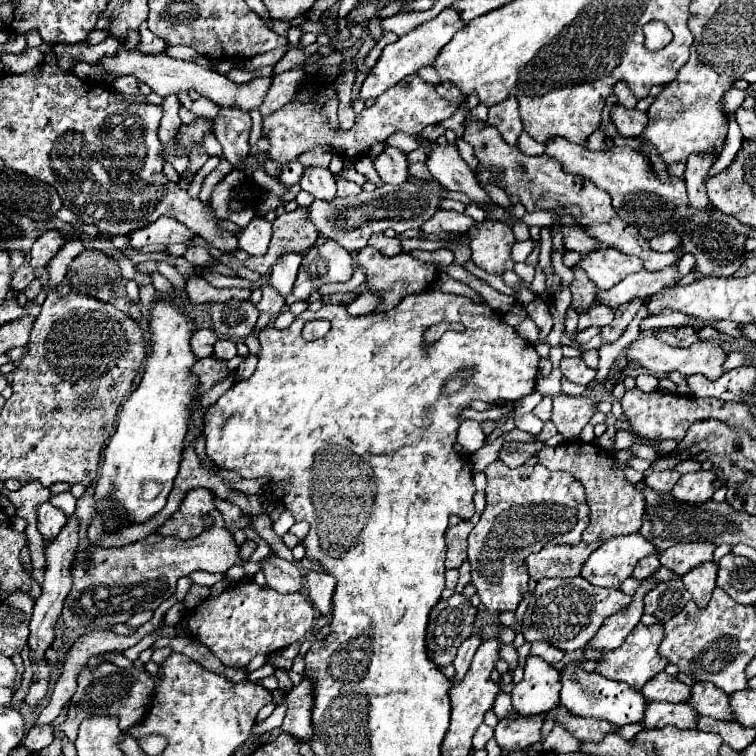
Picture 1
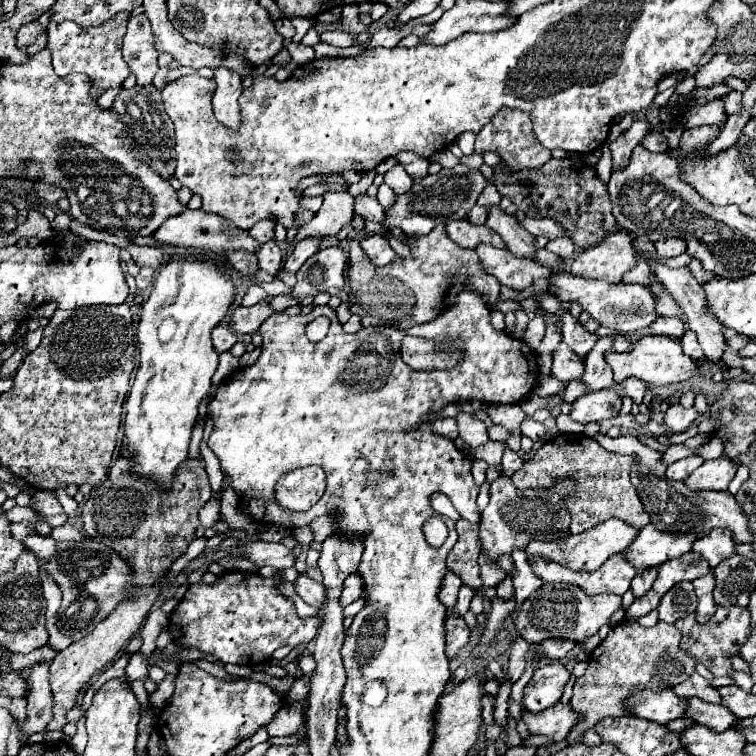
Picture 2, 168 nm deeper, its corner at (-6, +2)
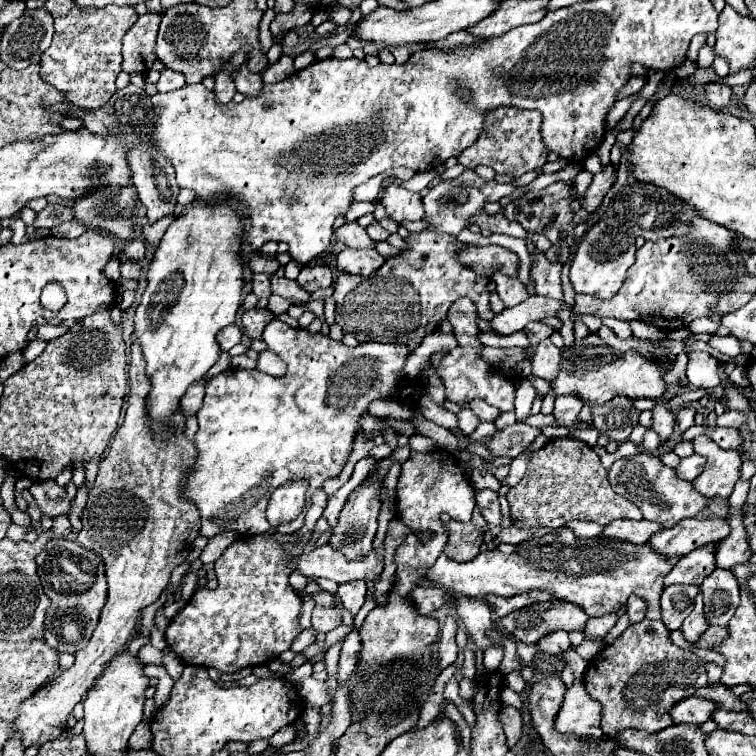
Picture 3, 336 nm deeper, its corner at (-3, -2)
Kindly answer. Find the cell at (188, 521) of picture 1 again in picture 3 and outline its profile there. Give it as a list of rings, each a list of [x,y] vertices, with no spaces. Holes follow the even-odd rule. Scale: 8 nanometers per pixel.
[[[135,342],[131,346],[131,392],[127,398],[125,420],[111,440],[109,454],[99,462],[99,474],[89,490],[87,506],[81,516],[83,528],[77,536],[77,542],[83,548],[89,548],[103,558],[109,596],[89,644],[75,652],[75,664],[59,672],[49,684],[21,704],[19,718],[13,720],[13,732],[21,732],[25,746],[45,744],[63,734],[75,704],[85,698],[87,690],[95,684],[113,656],[123,652],[131,642],[141,610],[159,598],[171,572],[187,560],[193,540],[199,536],[201,520],[197,506],[185,498],[185,484],[197,462],[197,448],[183,434],[185,416],[181,412],[173,416],[177,436],[171,436],[165,444],[153,440],[145,418],[145,396],[149,394],[149,380],[145,378],[145,360]]]

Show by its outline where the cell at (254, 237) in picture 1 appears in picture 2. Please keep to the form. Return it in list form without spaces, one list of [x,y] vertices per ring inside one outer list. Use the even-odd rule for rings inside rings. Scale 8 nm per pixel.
[[[274,240],[260,246],[260,252],[256,252],[256,256],[258,256],[260,270],[266,270],[268,274],[278,276],[278,272],[282,270],[282,252]]]

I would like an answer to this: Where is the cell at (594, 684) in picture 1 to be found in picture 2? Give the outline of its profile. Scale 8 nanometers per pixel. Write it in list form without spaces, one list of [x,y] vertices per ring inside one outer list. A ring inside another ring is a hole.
[[[672,690],[640,692],[640,696],[632,696],[632,700],[628,700],[628,710],[638,718],[668,724],[686,716],[688,698],[676,696]]]

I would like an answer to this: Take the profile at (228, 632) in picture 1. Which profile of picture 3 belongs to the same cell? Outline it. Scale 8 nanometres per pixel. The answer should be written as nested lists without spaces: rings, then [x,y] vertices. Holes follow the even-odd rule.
[[[291,480],[277,488],[267,506],[273,528],[259,536],[235,540],[215,562],[217,588],[197,588],[185,608],[171,618],[169,628],[165,630],[165,640],[185,664],[233,674],[245,666],[267,664],[291,648],[301,632],[297,622],[301,598],[287,582],[293,570],[287,564],[291,556],[283,552],[279,542],[269,540],[269,534],[275,532],[275,526],[291,522],[303,512],[307,488],[307,480]]]

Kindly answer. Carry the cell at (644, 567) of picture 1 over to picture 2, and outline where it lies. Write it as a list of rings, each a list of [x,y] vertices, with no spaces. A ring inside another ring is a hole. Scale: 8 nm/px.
[[[646,568],[640,576],[636,576],[636,578],[632,580],[632,592],[634,592],[634,596],[636,596],[636,598],[644,596],[644,592],[648,592],[648,590],[652,588],[656,576],[658,576],[656,568]]]

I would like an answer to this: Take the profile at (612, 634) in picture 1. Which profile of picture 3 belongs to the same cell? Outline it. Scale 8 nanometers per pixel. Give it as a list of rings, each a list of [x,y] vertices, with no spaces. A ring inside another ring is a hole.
[[[707,544],[703,548],[697,548],[683,556],[673,570],[665,576],[665,586],[671,584],[695,584],[701,586],[701,580],[709,576],[717,566],[715,566],[715,544]]]

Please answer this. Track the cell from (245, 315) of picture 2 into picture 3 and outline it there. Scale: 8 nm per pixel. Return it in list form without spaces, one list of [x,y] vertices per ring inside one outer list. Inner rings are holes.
[[[253,308],[253,310],[245,310],[241,316],[241,326],[245,330],[245,334],[253,340],[253,338],[261,338],[263,328],[275,318],[275,314],[269,308]]]

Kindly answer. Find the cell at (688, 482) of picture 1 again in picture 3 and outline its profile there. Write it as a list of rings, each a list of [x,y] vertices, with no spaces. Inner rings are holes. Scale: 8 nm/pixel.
[[[705,434],[693,438],[693,446],[695,452],[707,460],[701,476],[693,480],[693,488],[707,498],[729,498],[735,482],[739,480],[739,466],[741,466],[739,452],[719,448]]]

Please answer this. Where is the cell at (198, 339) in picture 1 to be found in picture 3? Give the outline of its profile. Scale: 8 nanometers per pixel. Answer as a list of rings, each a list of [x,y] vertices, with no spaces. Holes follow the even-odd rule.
[[[231,324],[231,326],[223,328],[223,330],[217,334],[217,342],[219,342],[219,346],[221,346],[223,352],[231,350],[235,344],[241,342],[241,330],[239,330],[239,326]]]

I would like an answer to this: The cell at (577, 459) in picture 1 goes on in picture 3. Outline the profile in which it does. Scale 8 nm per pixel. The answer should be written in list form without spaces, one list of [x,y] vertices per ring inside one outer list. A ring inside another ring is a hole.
[[[571,436],[549,440],[541,450],[531,454],[525,476],[507,492],[513,524],[521,528],[557,528],[569,520],[593,520],[601,526],[617,518],[641,520],[641,510],[609,488],[607,474],[595,450],[585,442]]]

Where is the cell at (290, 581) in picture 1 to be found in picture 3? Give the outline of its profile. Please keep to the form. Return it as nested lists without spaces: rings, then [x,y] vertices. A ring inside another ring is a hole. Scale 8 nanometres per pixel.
[[[315,606],[311,624],[317,632],[329,632],[341,624],[341,612],[337,608],[327,608],[327,606]]]

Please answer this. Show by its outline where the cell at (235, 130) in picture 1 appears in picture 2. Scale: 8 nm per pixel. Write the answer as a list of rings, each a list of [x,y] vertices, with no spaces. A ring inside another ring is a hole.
[[[220,67],[214,69],[214,78],[218,84],[212,106],[218,122],[228,128],[236,128],[240,124],[240,108],[238,96],[242,94],[242,79],[236,72]]]

